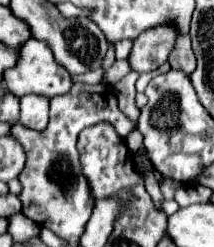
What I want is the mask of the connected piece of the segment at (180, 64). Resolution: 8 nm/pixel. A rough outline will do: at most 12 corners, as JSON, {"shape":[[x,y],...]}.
{"shape":[[181,35],[169,55],[173,69],[191,75],[195,55],[189,35]]}

